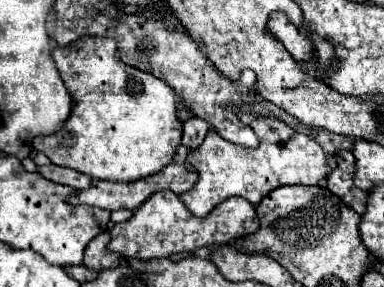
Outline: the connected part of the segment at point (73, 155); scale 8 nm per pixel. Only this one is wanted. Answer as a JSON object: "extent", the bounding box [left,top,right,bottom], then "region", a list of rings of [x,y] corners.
{"extent":[33,38,181,182],"region":[[[83,38],[63,48],[55,46],[53,60],[73,98],[73,108],[71,118],[67,118],[57,132],[33,140],[35,150],[43,152],[53,164],[67,166],[97,180],[111,182],[133,182],[137,178],[159,172],[171,162],[177,146],[181,144],[181,122],[175,114],[175,104],[179,102],[179,98],[171,92],[169,86],[165,86],[163,80],[121,62],[111,38]]]}

